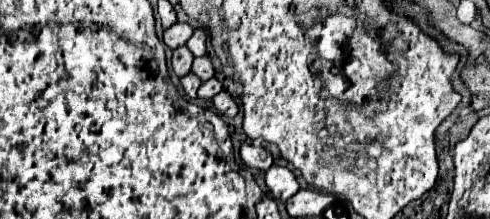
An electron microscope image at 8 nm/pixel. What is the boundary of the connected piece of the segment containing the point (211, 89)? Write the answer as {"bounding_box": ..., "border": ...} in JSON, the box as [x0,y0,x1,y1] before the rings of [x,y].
{"bounding_box":[198,78,222,100],"border":[[[210,78],[210,80],[202,82],[202,86],[198,88],[198,98],[210,100],[210,98],[214,98],[220,90],[222,90],[222,84],[220,84],[216,78]]]}

